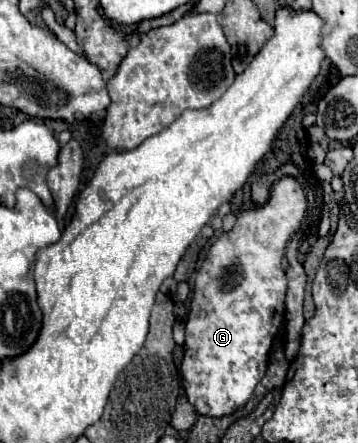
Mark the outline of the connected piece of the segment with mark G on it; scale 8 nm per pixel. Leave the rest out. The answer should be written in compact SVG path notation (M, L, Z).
M283 177L271 187L271 197L265 205L237 215L237 223L229 233L221 233L211 245L201 269L195 277L191 311L187 317L185 357L181 363L183 387L189 403L199 415L223 417L233 415L253 395L261 375L267 371L267 359L273 339L283 327L285 319L285 291L287 279L283 271L285 245L299 229L299 183L293 177Z

